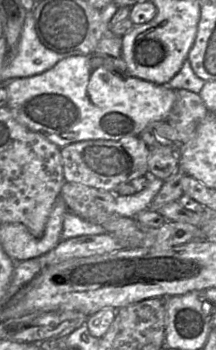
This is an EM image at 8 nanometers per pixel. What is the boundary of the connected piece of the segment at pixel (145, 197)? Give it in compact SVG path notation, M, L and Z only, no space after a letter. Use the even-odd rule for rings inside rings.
M146 174L145 177L147 177L149 182L142 191L127 196L116 195L114 214L126 218L135 218L139 212L150 207L152 200L163 186L164 181L149 174Z

